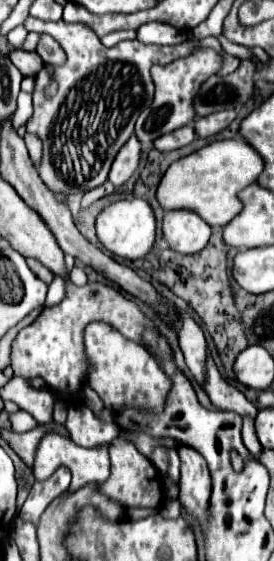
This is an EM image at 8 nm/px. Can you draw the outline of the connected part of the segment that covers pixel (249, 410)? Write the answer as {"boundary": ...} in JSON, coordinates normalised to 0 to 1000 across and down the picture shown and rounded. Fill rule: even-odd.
{"boundary":[[[763,638],[763,667],[755,667],[755,684],[748,684],[748,699],[770,713],[770,720],[792,727],[792,731],[814,731],[814,734],[858,734],[872,742],[909,742],[909,745],[931,745],[938,742],[938,727],[850,688],[836,688],[814,670],[799,667],[792,652],[777,649],[777,642]]]}

